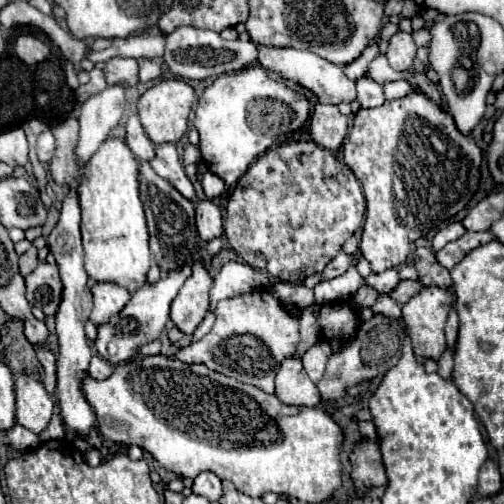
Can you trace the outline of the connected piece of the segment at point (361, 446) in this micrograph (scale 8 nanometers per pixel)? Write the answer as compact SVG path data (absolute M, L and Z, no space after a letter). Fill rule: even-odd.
M362 439L354 445L354 451L350 453L352 463L352 483L358 495L364 495L374 485L386 485L386 469L382 463L382 453L378 445L370 439Z

